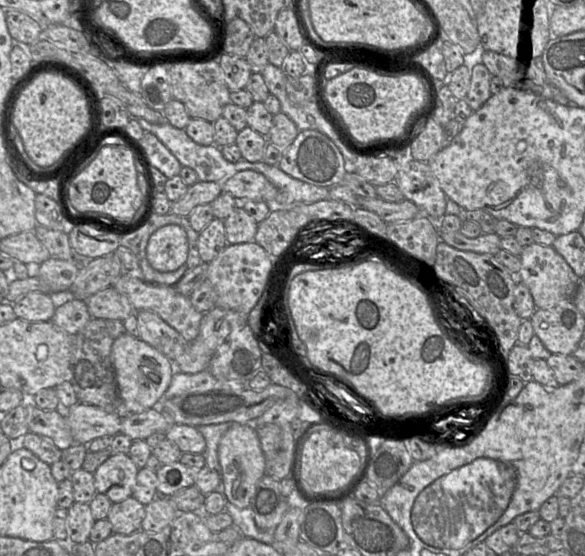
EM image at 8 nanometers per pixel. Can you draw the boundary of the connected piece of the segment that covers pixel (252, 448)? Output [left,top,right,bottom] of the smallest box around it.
[216,423,266,508]

